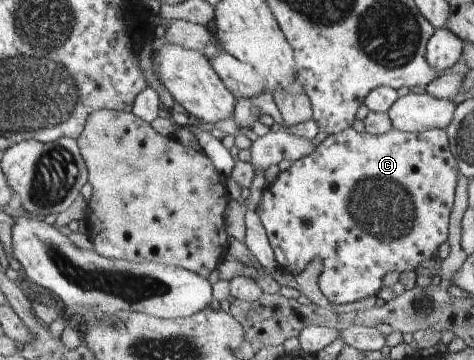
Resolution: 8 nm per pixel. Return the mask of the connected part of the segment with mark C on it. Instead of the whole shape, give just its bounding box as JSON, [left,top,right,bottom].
[259,127,456,304]

